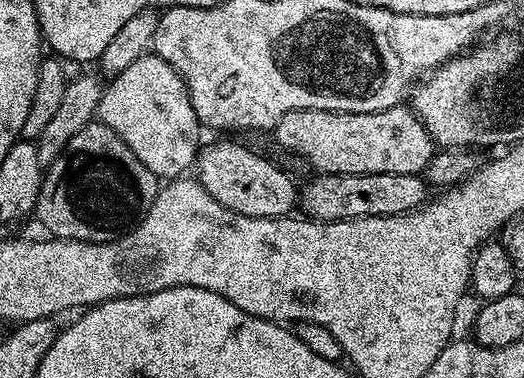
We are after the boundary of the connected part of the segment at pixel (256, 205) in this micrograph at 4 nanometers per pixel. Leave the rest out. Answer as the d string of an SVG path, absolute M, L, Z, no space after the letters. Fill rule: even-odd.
M219 143L200 150L197 155L197 178L212 197L229 210L245 217L277 219L287 217L297 207L297 183L281 168L237 143Z

